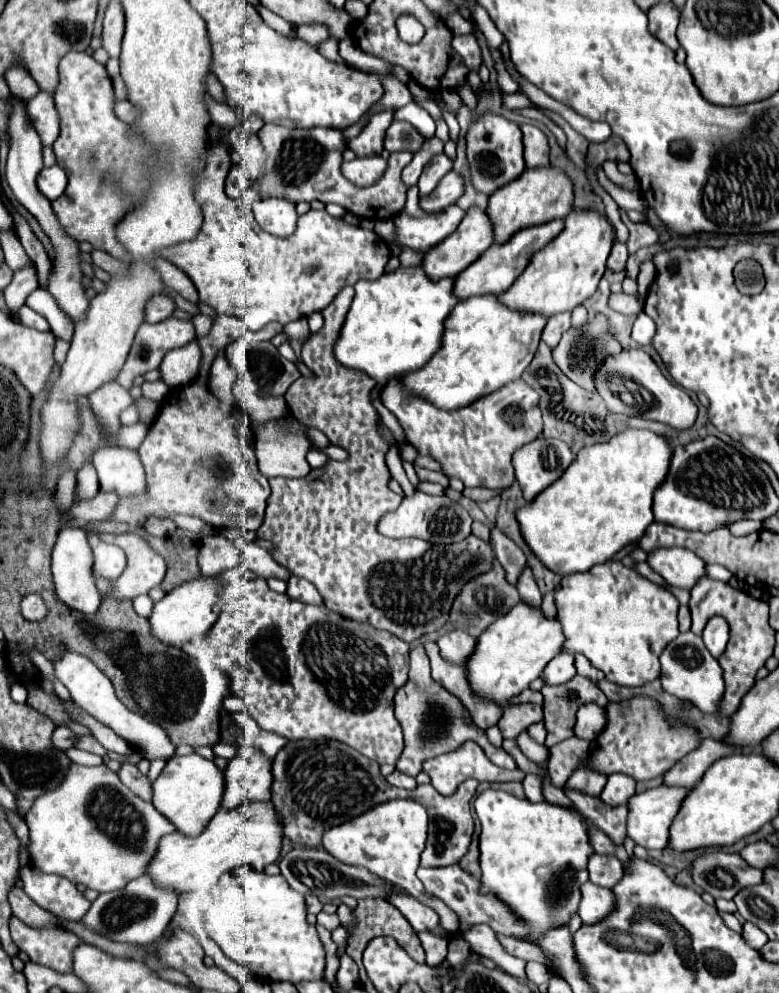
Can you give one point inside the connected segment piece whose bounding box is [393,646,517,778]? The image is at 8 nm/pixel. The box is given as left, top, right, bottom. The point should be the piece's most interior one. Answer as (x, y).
(430, 716)

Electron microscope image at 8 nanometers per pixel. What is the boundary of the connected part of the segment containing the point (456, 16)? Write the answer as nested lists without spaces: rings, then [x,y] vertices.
[[[453,12],[453,14],[449,14],[447,18],[449,18],[449,20],[447,20],[447,26],[451,28],[453,34],[469,34],[469,32],[471,32],[471,22],[465,20],[459,12]]]

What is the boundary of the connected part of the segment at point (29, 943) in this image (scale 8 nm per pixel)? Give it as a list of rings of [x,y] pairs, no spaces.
[[[15,916],[11,918],[11,938],[19,950],[29,954],[31,962],[49,966],[61,974],[73,972],[73,950],[83,942],[63,928],[29,928]]]

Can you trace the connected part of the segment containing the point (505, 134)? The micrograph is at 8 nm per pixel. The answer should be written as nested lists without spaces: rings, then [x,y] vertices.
[[[485,112],[483,116],[475,118],[467,134],[467,158],[471,162],[471,182],[479,192],[491,194],[509,184],[513,178],[519,178],[519,174],[525,170],[519,126],[493,112]]]

